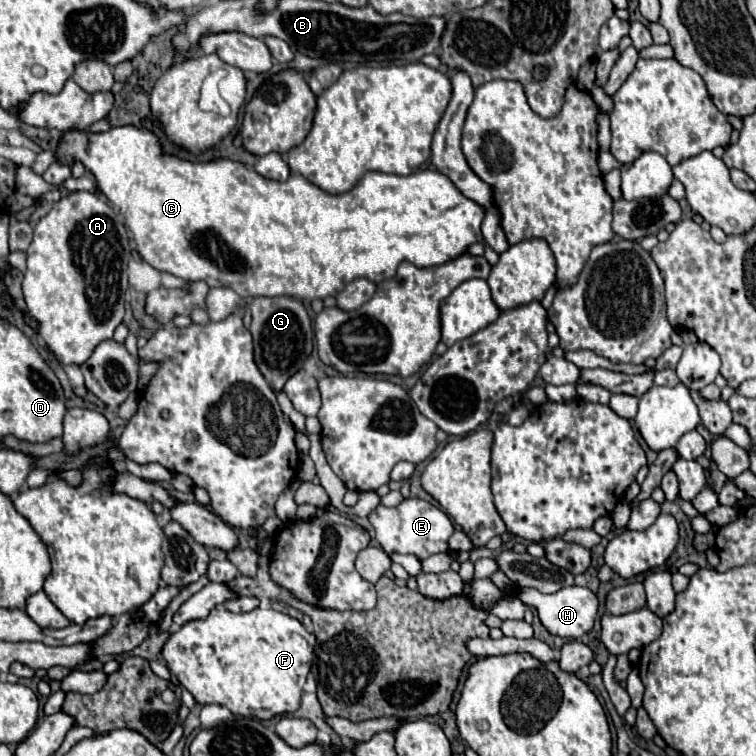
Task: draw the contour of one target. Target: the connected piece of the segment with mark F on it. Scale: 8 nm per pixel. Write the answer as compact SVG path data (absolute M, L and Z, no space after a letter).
M214 608L208 618L186 622L162 648L162 658L168 662L172 676L186 688L198 704L220 704L236 716L256 716L268 720L272 716L296 712L300 706L302 688L314 658L316 636L304 624L284 612L256 608L252 612L234 614L226 608Z

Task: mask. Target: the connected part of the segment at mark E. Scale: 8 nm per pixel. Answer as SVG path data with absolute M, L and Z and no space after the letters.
M406 498L402 504L398 504L398 508L388 508L380 504L370 512L368 520L376 530L376 540L386 552L412 554L418 560L424 560L438 552L448 552L448 538L454 532L450 518L440 508L420 498Z

